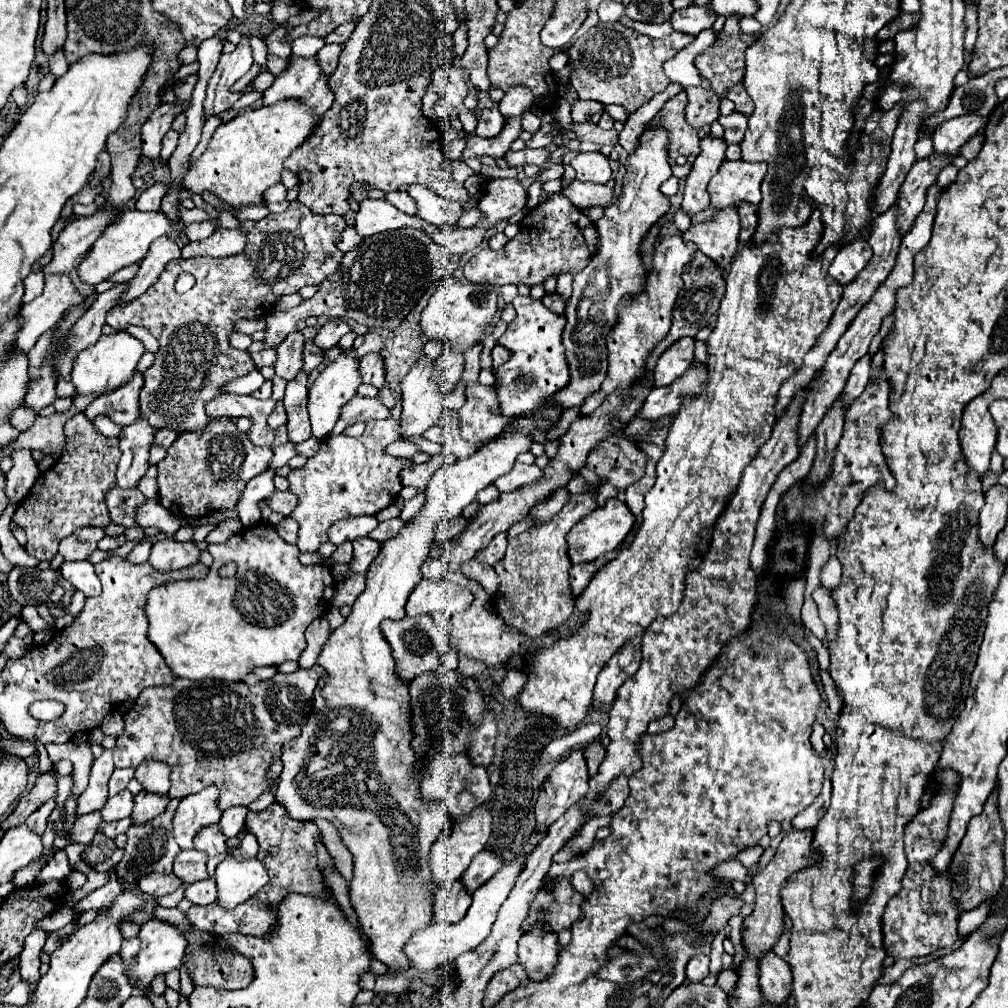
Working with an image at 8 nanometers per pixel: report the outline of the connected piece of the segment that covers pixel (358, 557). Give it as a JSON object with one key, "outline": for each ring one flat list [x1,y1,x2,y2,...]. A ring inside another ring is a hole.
{"outline":[[357,538,353,540,353,560,351,560,351,572,367,572,371,562,377,558,381,550,381,542,373,538]]}

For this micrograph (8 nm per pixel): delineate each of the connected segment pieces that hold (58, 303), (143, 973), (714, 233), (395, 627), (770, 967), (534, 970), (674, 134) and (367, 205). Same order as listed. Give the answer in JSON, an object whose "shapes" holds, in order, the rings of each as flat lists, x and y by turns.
{"shapes":[[[45,276,43,294,21,308,23,322,17,332,15,348,29,352,45,330,55,328,69,306,77,306,83,300,85,298,75,290,71,276]],[[153,920,139,928,141,950,137,954,137,964,131,976,141,980,139,988,145,990,157,974,167,974,169,970,181,966,187,940,171,924]],[[731,204,731,208,723,208,721,212,715,212,711,220,701,224,691,224,681,236,687,238,689,242,695,242,697,248,711,260,719,262,719,266,731,264,739,244,737,206]],[[421,614,415,618,405,616,403,620,397,620,397,622,391,622,391,620,381,622,381,632,393,650,397,674,405,680,413,680,423,672,435,670,439,666,439,658,443,654,443,648,445,648,445,652,449,650,447,634,437,628,437,624,433,622,433,618,429,614]],[[775,952,759,960,759,986,771,1004,783,1004,791,994,791,968]],[[535,928,521,936,519,944,519,964,525,968,527,976,537,982,553,974,557,964,557,954,561,946,557,944,557,934]],[[667,100,665,106,657,112,657,116,647,122,647,128,661,126,669,132,669,156,689,156,701,152,697,130,685,120,687,100]],[[363,200,361,202,361,208,355,216,355,230,359,236,367,238,379,232,399,230,399,228,419,228,427,234,439,232,437,226,431,226,417,216,403,214,401,210,391,206,387,200]]]}

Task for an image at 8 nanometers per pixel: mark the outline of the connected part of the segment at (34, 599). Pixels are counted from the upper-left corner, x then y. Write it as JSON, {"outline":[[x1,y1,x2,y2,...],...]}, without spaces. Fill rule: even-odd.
{"outline":[[15,566,9,572,9,592,11,598,19,604,43,604,49,602,55,586,63,586,63,576,59,570,39,570,35,568,19,568]]}

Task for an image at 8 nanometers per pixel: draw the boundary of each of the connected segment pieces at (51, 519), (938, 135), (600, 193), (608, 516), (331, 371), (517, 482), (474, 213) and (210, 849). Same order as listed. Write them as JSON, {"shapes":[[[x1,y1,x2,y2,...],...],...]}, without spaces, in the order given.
{"shapes":[[[73,416,65,424,67,450,65,454,43,474,21,500,13,514,13,522,27,534,27,554,37,560,51,560,57,554,57,546,65,536,83,526,105,528,109,520,109,510,105,504,105,492,115,486,117,460,121,458,119,438,105,438,92,422,81,416]],[[965,114,953,120,945,120,933,132,933,154,945,154,949,158,959,156,959,150,985,126,985,118,977,114]],[[575,180,569,188,563,190,563,194,577,204,577,208,587,208,587,206,609,206,613,200,613,188,609,186,599,186,599,184,585,184]],[[611,498,605,502,605,506,599,506,597,510,593,510,589,516,585,516,581,522,577,522,573,526,573,530,567,534,567,542,569,542,569,558,573,564,579,562,593,562,595,558,599,558,605,552,615,550,625,536,631,532,633,528,633,514,629,512,629,508,625,506,625,502]],[[345,350,341,352,341,356,337,356,319,376,317,380,311,384,309,388,309,418,311,418,311,428,313,428,313,434,317,438,325,438,337,418,339,418,339,412,341,412,341,406,351,400,355,394,357,394,357,388,361,384,361,374,359,374,359,358,355,354,355,350]],[[516,462,509,473,495,480,495,486,499,492,511,492,539,478,541,478,541,469,538,466]],[[475,206,475,208,469,208,467,212,463,212,463,216,461,216,461,220,457,222,457,226,465,226,465,228,471,228,473,224,477,224,479,218,481,216,481,212,479,212,479,208]],[[211,824,209,828,201,828,201,832,195,836,195,848,201,852,207,852,209,858,217,856,219,852,225,852,225,836,219,828,219,824]]]}

